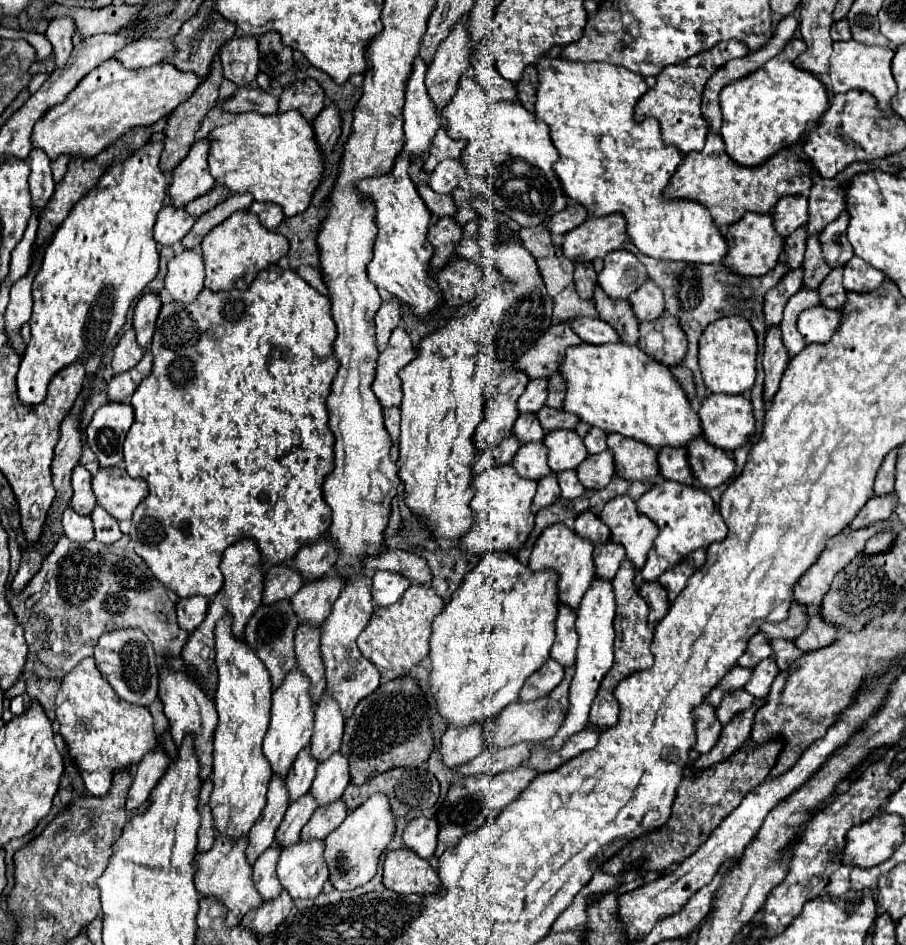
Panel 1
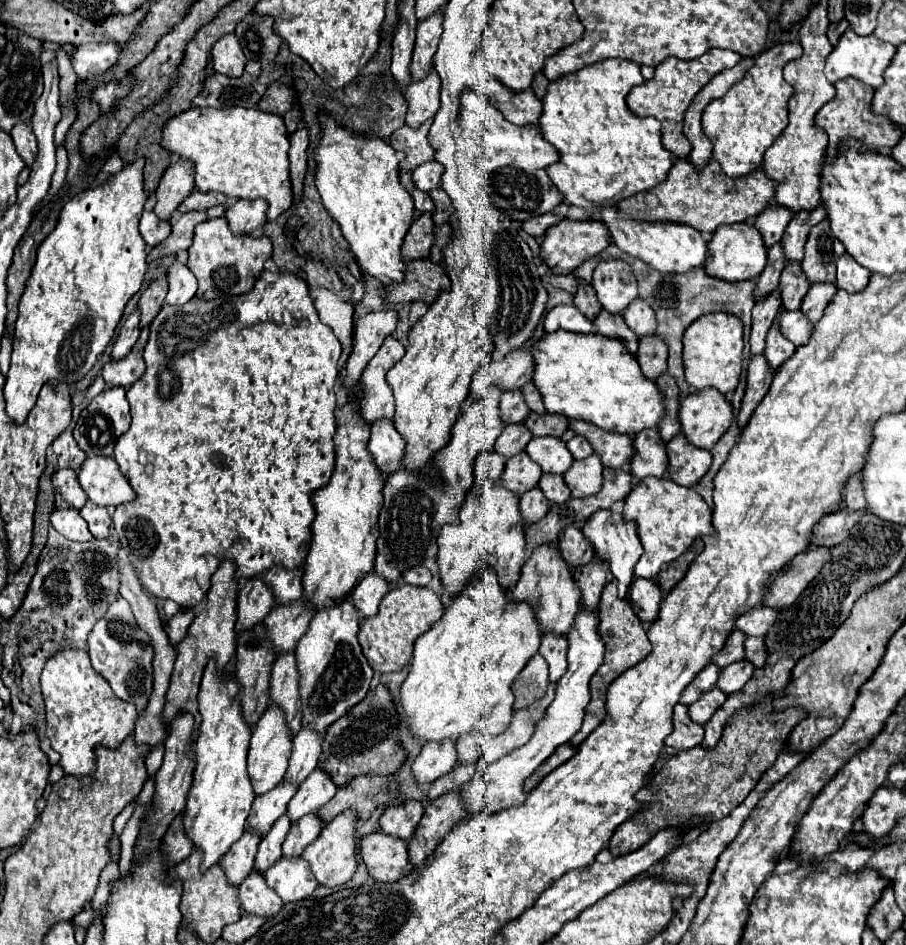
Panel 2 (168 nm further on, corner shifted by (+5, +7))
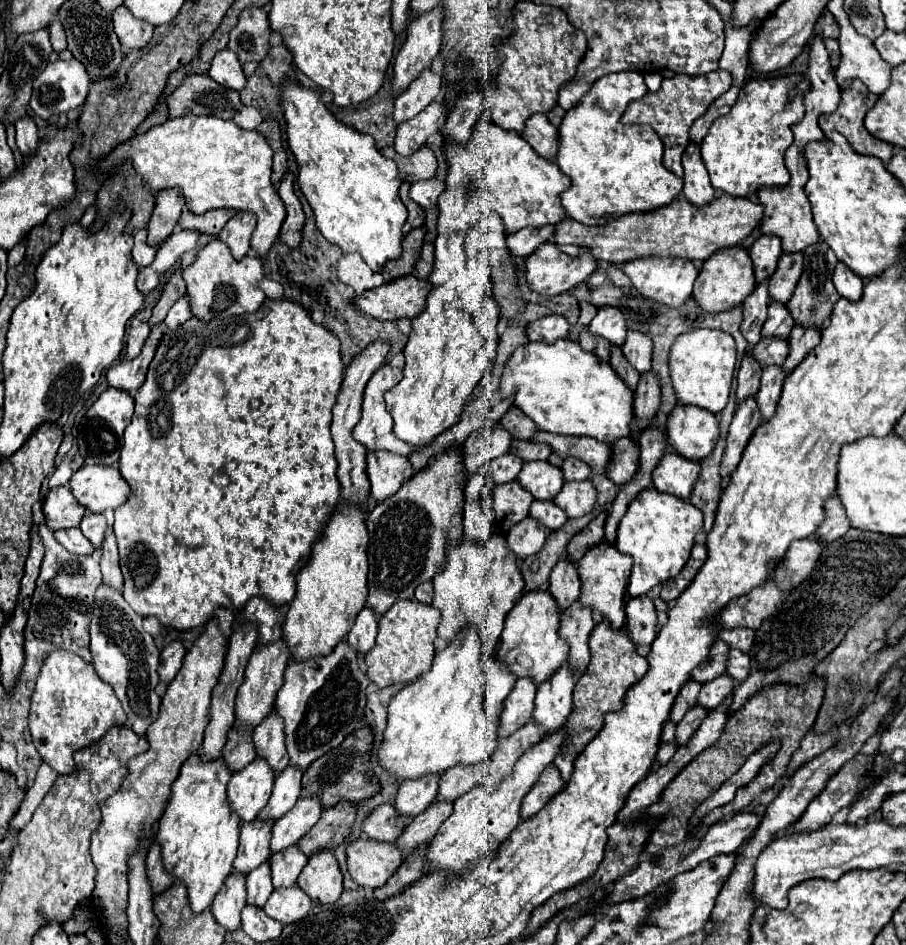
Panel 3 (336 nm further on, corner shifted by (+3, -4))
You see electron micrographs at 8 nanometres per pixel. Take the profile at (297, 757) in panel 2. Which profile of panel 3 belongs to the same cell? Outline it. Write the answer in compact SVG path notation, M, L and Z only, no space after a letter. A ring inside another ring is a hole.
M287 765L275 779L275 787L267 807L259 813L259 819L279 819L283 817L301 797L301 777L303 769Z

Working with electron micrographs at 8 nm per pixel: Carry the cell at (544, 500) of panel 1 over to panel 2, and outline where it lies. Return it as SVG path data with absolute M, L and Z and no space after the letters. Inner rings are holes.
M533 488L531 492L525 492L519 500L519 512L523 516L525 526L541 520L549 512L549 504L547 504L543 492L539 492L539 488Z

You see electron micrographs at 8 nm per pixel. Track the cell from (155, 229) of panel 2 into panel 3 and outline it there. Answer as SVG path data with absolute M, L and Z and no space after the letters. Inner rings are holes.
M139 229L135 233L135 247L133 247L133 261L139 267L147 267L155 259L157 247L147 243L147 229Z

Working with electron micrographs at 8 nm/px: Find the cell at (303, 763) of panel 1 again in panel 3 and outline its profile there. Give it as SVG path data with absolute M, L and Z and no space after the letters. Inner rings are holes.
M255 819L241 827L239 851L237 851L237 857L233 863L235 871L249 873L271 857L269 841L271 841L273 823L275 823L275 819L265 819L265 821Z

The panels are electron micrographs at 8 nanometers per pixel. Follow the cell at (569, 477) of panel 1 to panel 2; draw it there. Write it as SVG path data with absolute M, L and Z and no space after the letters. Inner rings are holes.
M543 474L539 480L539 488L545 494L545 498L549 500L549 504L565 504L571 496L569 496L569 488L565 486L565 482L561 480L561 476L551 476L551 474Z

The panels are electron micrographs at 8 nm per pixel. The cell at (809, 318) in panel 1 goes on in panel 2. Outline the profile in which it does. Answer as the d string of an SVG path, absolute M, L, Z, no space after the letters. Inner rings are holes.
M801 310L779 314L777 320L779 320L781 332L785 332L785 338L791 340L795 346L801 346L801 344L805 344L809 340L813 324L809 324L807 316L801 314Z

